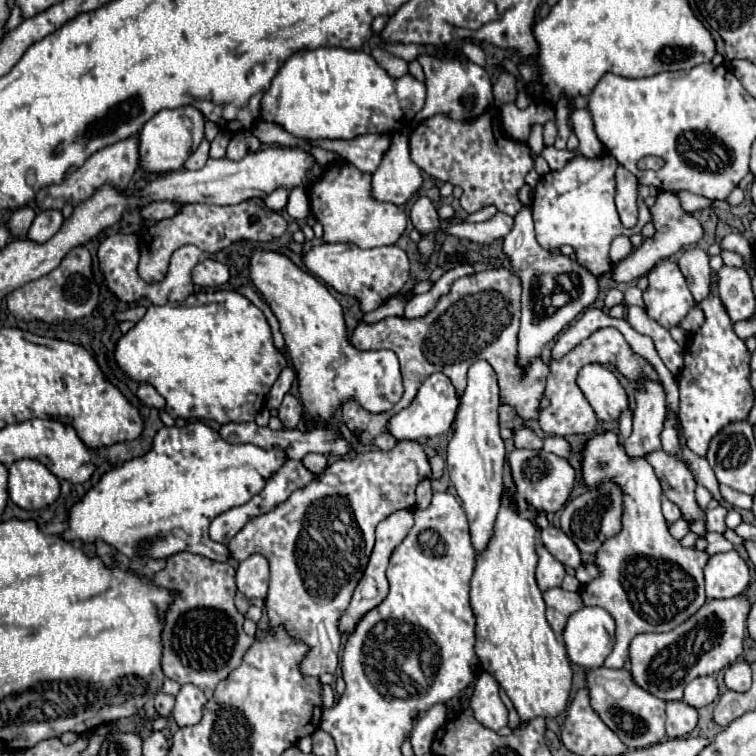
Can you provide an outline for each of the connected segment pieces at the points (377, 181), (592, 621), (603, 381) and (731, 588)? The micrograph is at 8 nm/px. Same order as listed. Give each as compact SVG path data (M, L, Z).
M399 131L391 137L391 149L385 153L379 169L373 173L373 195L395 205L407 203L423 185L423 175L411 163L411 149L407 147L409 131Z
M583 607L569 617L563 631L563 639L571 663L585 669L601 667L605 657L611 653L611 647L615 645L615 619L611 619L611 615L603 611L603 607Z
M583 365L577 375L577 385L601 421L619 419L621 411L629 405L625 389L603 365Z
M737 551L715 553L705 565L707 599L737 597L747 589L749 579L749 567Z

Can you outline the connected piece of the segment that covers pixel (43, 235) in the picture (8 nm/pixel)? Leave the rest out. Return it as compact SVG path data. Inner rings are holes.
M57 209L39 211L33 225L31 225L31 229L29 229L29 239L37 241L37 243L43 243L43 241L51 239L59 231L63 221L65 219L63 219L61 211L57 211Z

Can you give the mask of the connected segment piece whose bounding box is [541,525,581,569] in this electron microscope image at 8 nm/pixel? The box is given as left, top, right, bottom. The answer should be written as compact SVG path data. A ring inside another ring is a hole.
M553 525L541 529L541 541L553 553L553 557L561 561L563 565L573 567L573 569L581 565L581 553L575 547L575 543L565 535L563 529L553 527Z

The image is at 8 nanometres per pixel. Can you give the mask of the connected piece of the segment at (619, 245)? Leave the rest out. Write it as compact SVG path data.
M617 237L613 243L611 243L610 247L610 259L613 263L619 263L619 261L623 261L627 255L629 255L629 251L631 251L633 247L631 247L631 243L629 243L629 239L627 237Z

